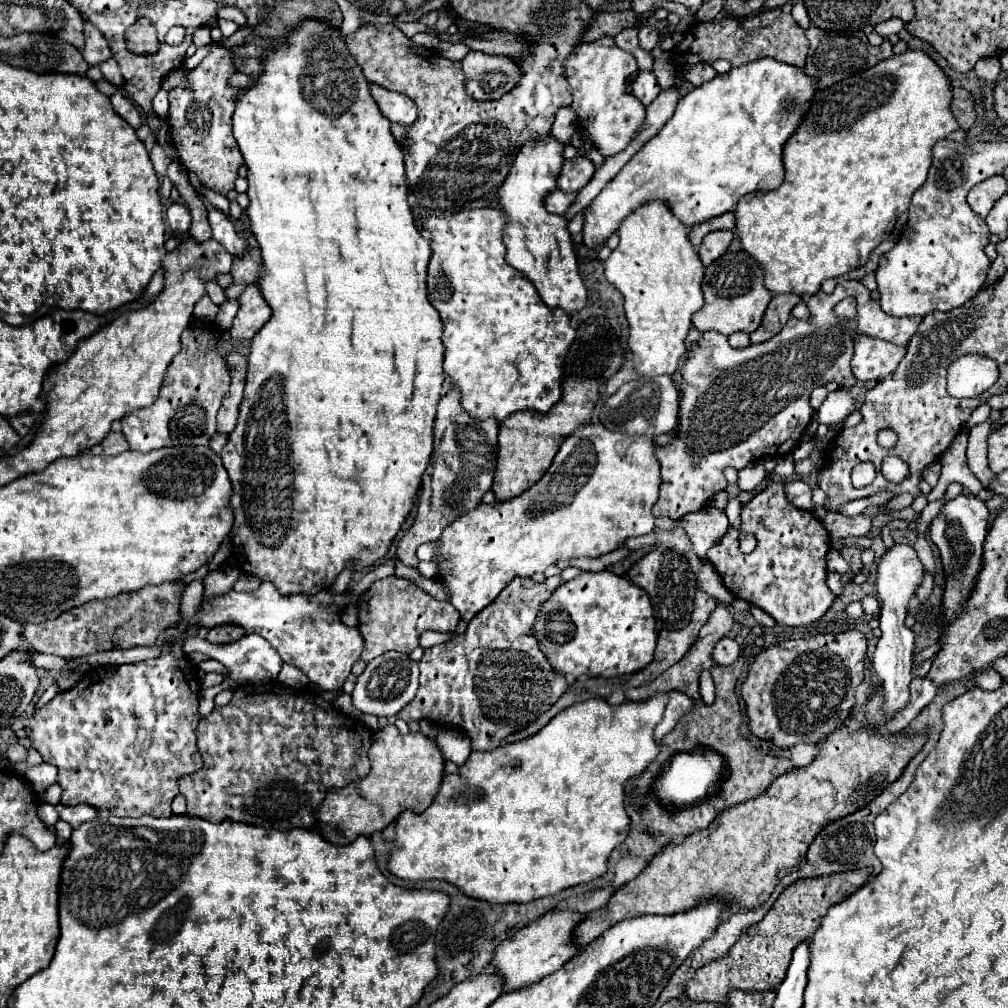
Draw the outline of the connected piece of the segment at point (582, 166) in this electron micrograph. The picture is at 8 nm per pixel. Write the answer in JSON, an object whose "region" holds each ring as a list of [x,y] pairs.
{"region":[[[577,156],[573,160],[565,160],[561,174],[559,174],[559,190],[563,192],[579,192],[595,174],[595,164],[585,158],[585,156]]]}

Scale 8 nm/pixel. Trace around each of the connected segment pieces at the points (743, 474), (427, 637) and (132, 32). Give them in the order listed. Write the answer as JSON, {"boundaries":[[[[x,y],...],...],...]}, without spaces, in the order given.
{"boundaries":[[[[751,462],[745,468],[739,470],[739,488],[741,490],[755,490],[763,480],[767,472],[759,462]]],[[[427,630],[419,636],[419,646],[425,650],[429,646],[435,646],[435,644],[443,644],[447,640],[453,640],[455,634],[453,632],[435,632],[435,630]]],[[[141,18],[133,28],[127,30],[127,46],[135,54],[153,54],[157,50],[157,33],[148,18]]]]}

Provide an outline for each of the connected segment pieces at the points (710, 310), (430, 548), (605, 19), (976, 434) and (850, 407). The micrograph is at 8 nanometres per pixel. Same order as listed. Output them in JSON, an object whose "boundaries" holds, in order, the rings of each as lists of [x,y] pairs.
{"boundaries":[[[[745,250],[725,252],[719,260],[715,260],[711,266],[705,268],[703,294],[705,306],[693,316],[693,326],[701,332],[715,330],[725,336],[737,330],[747,334],[757,330],[773,298],[773,294],[763,286],[763,266],[759,266],[755,258],[751,258],[751,254],[747,254]]],[[[435,540],[435,542],[429,542],[429,544],[421,544],[421,546],[419,546],[419,550],[417,550],[417,558],[419,558],[419,560],[423,560],[423,562],[433,560],[433,556],[435,556],[435,552],[437,552],[439,544],[441,544],[441,540]]],[[[633,10],[595,14],[595,18],[591,20],[591,26],[587,30],[587,34],[583,36],[583,42],[593,42],[593,40],[597,40],[601,36],[617,36],[623,28],[635,26],[637,18],[639,16]]],[[[991,420],[973,426],[969,432],[967,444],[967,462],[971,472],[979,478],[979,482],[987,488],[987,482],[995,482],[993,472],[989,470],[987,459],[987,436],[991,432]]],[[[839,388],[839,390],[833,390],[833,392],[827,394],[825,402],[815,412],[815,416],[823,424],[835,424],[835,426],[839,426],[855,410],[857,410],[855,396],[849,390]]]]}

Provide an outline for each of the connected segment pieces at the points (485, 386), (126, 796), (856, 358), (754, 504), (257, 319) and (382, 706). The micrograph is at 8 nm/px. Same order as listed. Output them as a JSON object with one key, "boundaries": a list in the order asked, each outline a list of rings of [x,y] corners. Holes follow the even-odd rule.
{"boundaries":[[[[465,208],[455,214],[445,214],[441,218],[429,216],[423,220],[423,228],[431,232],[431,260],[427,266],[427,290],[429,290],[429,302],[439,312],[443,320],[443,346],[445,346],[445,372],[451,376],[453,384],[461,388],[461,404],[463,408],[475,416],[475,418],[497,418],[503,420],[505,416],[517,412],[517,410],[539,410],[547,412],[555,402],[561,398],[561,378],[563,378],[563,364],[565,356],[569,352],[571,342],[577,336],[577,330],[571,328],[571,316],[561,308],[549,308],[539,294],[535,292],[529,278],[525,278],[519,270],[509,266],[505,262],[505,244],[503,244],[503,226],[507,224],[507,214],[503,214],[501,208]]],[[[189,626],[183,638],[163,642],[163,650],[157,658],[113,668],[109,666],[107,670],[101,666],[85,672],[71,690],[59,692],[29,720],[31,746],[39,750],[45,762],[59,768],[57,782],[63,788],[63,804],[91,804],[106,817],[171,814],[171,802],[179,792],[177,778],[203,766],[201,758],[193,758],[197,756],[195,728],[199,722],[199,676],[197,668],[183,652],[183,640],[197,636],[197,630],[199,626]]],[[[857,334],[853,338],[853,344],[855,354],[851,360],[851,368],[855,378],[861,382],[881,380],[883,376],[889,376],[905,356],[905,346],[895,346],[867,334]]],[[[771,482],[743,506],[741,526],[725,532],[707,552],[725,588],[761,610],[765,610],[781,626],[809,626],[817,622],[835,602],[835,594],[827,586],[825,556],[831,548],[829,532],[823,522],[809,510],[793,506],[785,494],[785,482]],[[739,534],[755,534],[759,546],[751,554],[741,554]]],[[[257,282],[249,284],[237,300],[239,300],[241,308],[229,330],[231,338],[233,340],[251,340],[257,334],[257,330],[263,328],[263,324],[271,318],[273,310],[271,310],[271,306],[267,306]]],[[[387,652],[371,660],[363,674],[357,678],[355,690],[351,694],[355,708],[373,716],[395,716],[403,706],[407,706],[419,688],[419,666],[413,658],[399,652]]]]}

